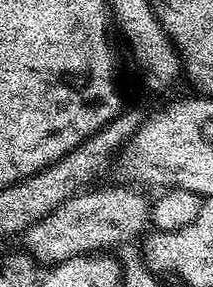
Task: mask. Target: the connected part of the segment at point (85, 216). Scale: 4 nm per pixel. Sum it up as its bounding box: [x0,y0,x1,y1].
[21,184,151,264]

